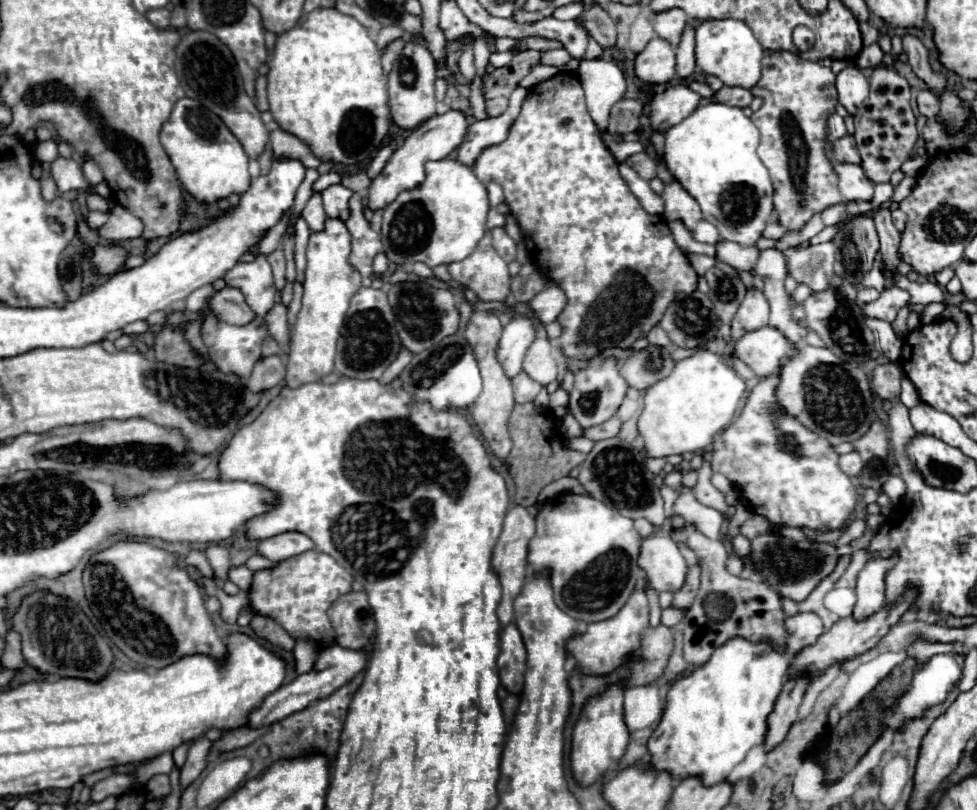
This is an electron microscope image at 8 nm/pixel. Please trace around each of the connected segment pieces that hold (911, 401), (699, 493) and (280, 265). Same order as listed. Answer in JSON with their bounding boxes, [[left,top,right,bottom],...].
[[900,378,920,408],[694,462,728,512],[266,250,286,290]]

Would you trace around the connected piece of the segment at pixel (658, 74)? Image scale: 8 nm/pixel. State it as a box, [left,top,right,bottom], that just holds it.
[634,38,676,84]

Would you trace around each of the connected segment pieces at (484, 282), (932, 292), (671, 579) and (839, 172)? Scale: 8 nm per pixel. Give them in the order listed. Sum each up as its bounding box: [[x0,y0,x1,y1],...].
[[448,230,510,302],[892,275,946,304],[640,534,688,592],[834,162,874,200]]

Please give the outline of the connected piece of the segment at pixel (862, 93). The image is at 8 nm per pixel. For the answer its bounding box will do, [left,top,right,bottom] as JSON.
[836,64,868,116]

